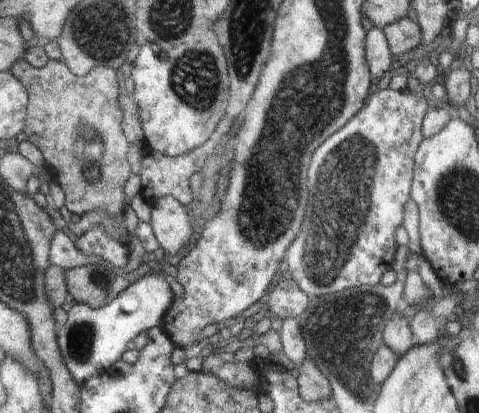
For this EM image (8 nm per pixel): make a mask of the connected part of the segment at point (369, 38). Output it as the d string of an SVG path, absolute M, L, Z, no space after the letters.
M371 27L366 35L365 59L369 67L370 81L379 81L391 67L390 52L385 33L379 27Z

